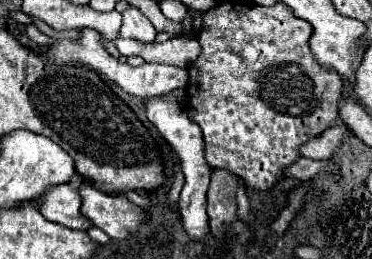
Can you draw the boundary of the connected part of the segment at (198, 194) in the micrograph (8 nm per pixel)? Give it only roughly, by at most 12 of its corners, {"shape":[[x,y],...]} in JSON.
{"shape":[[145,99],[147,117],[173,145],[185,173],[187,233],[207,233],[211,167],[203,137],[183,105]]}

